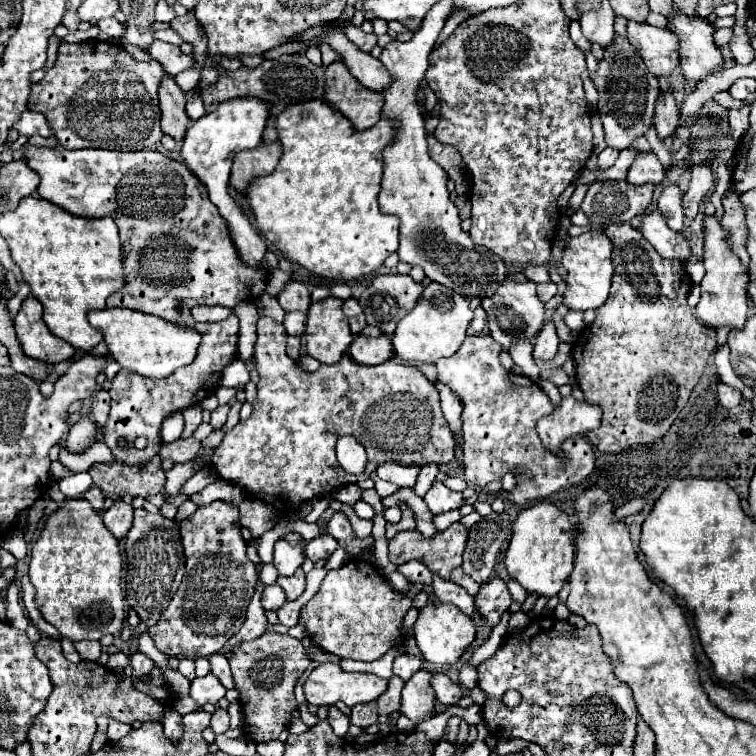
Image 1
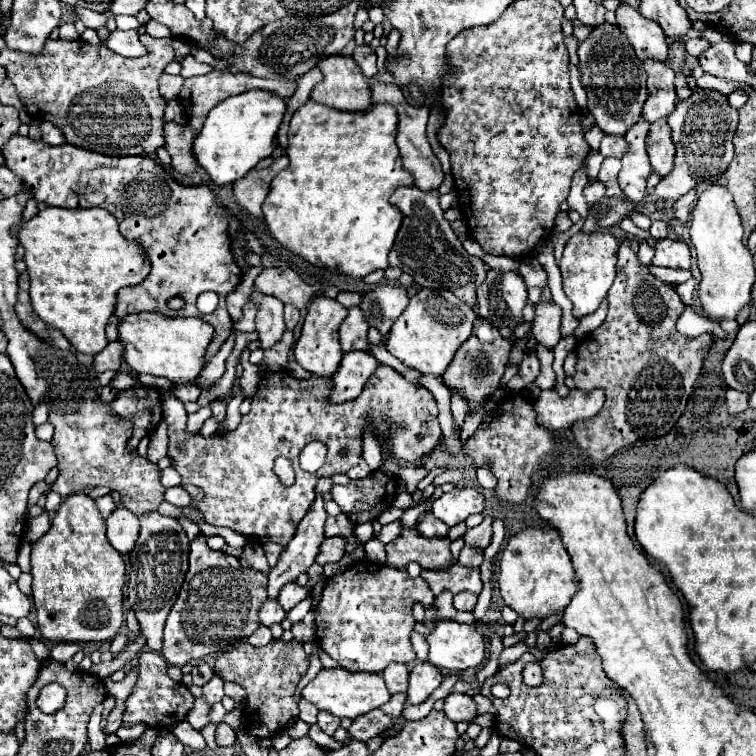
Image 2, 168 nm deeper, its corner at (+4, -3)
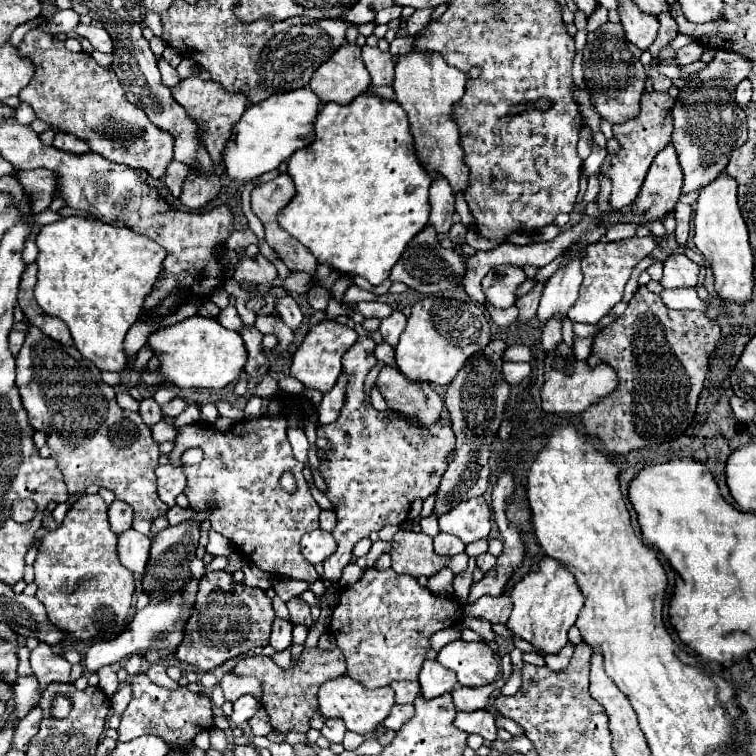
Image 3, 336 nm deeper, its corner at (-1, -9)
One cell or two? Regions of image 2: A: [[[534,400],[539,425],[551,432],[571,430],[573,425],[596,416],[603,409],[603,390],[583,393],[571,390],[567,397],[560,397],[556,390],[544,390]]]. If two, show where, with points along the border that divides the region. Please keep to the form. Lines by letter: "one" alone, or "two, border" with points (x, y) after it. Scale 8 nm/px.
A: one

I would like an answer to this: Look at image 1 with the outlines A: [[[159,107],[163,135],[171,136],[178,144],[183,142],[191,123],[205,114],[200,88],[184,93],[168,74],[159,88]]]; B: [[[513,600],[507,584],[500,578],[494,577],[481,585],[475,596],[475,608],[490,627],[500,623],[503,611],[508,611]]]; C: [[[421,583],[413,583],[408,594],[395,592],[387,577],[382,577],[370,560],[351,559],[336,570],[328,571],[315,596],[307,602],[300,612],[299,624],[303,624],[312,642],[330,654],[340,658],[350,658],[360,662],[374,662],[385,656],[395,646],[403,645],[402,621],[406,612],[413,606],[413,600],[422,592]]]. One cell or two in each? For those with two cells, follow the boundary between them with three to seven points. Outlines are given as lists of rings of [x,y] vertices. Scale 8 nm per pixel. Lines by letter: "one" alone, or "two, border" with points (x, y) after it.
A: two, border (185, 93), (184, 108), (192, 121)
B: one
C: one

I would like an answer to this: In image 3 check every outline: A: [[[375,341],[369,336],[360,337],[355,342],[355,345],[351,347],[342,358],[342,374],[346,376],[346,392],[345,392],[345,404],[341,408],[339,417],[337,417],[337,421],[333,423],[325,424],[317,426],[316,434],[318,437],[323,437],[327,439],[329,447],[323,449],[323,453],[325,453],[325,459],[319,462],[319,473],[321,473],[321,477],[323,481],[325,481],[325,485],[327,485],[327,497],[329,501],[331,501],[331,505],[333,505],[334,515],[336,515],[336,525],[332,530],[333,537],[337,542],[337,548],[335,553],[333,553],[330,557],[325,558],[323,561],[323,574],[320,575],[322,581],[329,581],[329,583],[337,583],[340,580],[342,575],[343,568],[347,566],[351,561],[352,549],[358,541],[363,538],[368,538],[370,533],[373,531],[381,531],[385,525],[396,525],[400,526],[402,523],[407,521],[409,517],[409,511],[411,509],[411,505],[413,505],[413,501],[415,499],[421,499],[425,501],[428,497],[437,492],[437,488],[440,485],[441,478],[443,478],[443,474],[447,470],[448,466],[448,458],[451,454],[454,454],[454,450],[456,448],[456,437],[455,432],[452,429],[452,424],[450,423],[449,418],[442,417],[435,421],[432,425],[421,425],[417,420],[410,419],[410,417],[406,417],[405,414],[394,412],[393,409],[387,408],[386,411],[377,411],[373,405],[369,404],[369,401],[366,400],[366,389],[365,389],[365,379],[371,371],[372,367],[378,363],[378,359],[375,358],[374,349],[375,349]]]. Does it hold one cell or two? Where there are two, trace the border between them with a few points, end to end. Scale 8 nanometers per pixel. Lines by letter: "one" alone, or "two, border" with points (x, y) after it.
A: one

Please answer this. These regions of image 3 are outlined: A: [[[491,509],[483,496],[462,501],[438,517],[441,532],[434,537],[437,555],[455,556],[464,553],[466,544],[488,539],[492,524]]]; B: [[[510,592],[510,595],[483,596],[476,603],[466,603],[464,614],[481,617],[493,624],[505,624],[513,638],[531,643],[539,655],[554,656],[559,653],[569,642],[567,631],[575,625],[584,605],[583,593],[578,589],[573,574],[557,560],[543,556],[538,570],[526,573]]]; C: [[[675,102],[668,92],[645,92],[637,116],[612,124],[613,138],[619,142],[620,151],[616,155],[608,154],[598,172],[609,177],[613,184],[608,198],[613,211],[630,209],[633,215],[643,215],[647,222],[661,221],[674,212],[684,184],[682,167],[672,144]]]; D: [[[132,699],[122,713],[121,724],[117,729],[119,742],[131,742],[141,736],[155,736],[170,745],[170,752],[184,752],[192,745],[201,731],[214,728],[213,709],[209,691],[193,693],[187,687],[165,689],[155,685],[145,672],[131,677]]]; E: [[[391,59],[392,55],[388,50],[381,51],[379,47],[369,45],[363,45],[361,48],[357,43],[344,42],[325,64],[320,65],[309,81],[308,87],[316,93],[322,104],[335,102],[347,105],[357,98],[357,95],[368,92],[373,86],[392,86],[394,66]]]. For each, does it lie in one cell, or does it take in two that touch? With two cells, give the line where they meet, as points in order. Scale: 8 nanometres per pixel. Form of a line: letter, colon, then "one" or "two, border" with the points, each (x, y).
A: two, border (441, 532), (448, 532), (466, 543)
B: two, border (510, 595), (509, 599), (512, 603), (512, 608), (505, 623)
C: two, border (671, 144), (667, 144), (652, 159), (635, 200), (629, 208)
D: one
E: two, border (362, 48), (361, 57), (370, 77), (371, 86)

